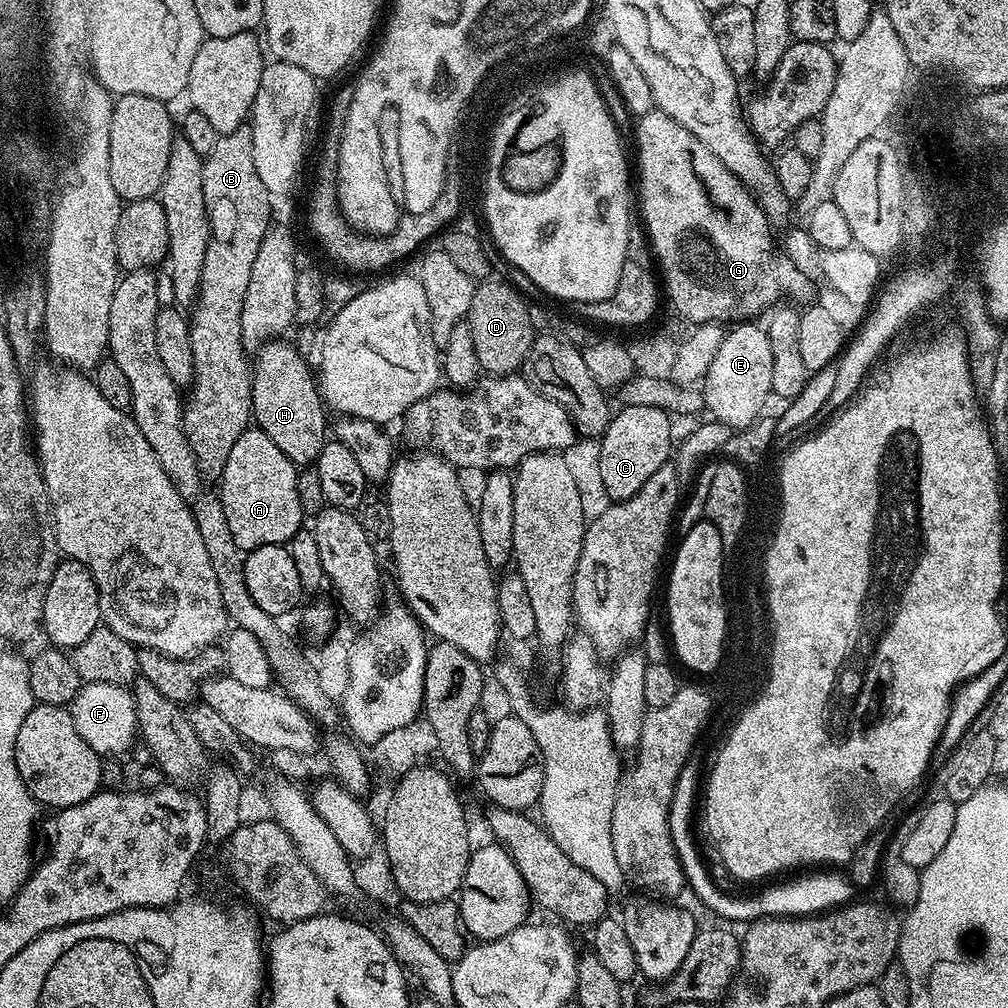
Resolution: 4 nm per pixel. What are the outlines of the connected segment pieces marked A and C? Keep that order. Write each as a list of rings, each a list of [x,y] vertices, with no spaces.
[[[250,426],[234,442],[218,481],[218,495],[234,542],[244,553],[258,546],[287,545],[306,517],[298,502],[298,468],[257,426]]]
[[[624,404],[621,412],[609,419],[603,436],[599,437],[600,461],[596,468],[600,471],[600,484],[609,497],[609,501],[625,500],[642,486],[646,486],[647,480],[655,474],[660,467],[669,463],[674,452],[674,440],[672,444],[673,417],[667,412],[654,406],[630,406]]]

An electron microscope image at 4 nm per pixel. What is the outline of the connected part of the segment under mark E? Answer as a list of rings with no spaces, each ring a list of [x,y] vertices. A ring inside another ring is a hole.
[[[740,322],[737,328],[729,327],[724,333],[722,346],[718,346],[718,354],[714,354],[714,362],[710,362],[708,373],[702,381],[702,391],[704,393],[704,407],[710,413],[711,419],[719,420],[722,424],[727,424],[733,430],[747,428],[756,423],[765,411],[764,403],[772,396],[772,371],[774,361],[770,354],[770,338],[767,327],[756,325],[756,322]]]

